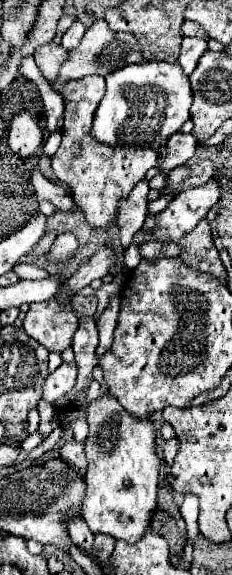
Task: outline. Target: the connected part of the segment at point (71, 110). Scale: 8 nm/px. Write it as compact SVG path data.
M93 76L83 80L69 80L63 88L57 90L63 96L65 104L63 140L57 152L51 156L55 176L71 188L75 204L85 212L87 222L101 230L107 228L111 220L117 220L119 200L125 198L139 180L145 178L147 170L157 164L157 154L151 148L125 148L125 154L113 154L111 146L99 144L91 134L93 112L105 96L105 78Z

